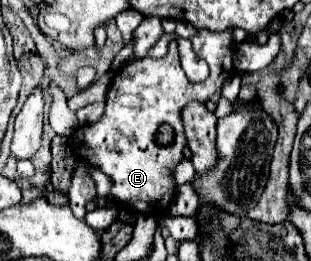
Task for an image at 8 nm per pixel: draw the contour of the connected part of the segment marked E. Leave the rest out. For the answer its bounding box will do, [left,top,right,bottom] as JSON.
[71,30,235,212]

